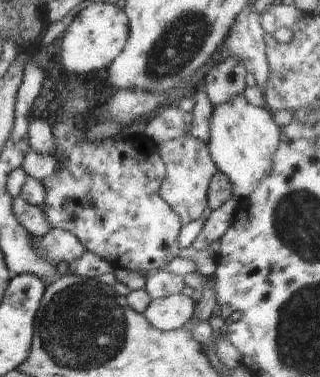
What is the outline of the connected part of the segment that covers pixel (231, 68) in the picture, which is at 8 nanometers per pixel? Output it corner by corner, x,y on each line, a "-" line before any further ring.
234,55
211,65
204,79
206,94
214,107
244,92
245,75
246,67

